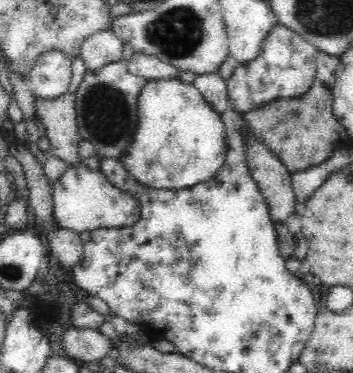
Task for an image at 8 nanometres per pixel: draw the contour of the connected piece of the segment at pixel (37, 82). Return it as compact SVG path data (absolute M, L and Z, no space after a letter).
M58 48L42 52L26 80L35 101L50 101L67 93L72 78L72 58Z

